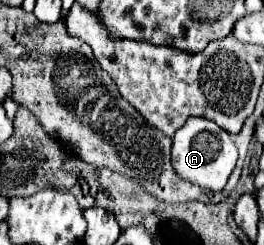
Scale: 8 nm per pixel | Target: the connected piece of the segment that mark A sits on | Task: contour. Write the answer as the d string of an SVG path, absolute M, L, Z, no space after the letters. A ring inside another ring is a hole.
M189 118L173 136L171 164L175 174L209 192L221 192L227 186L235 162L237 162L237 146L231 134L215 126L215 122L207 122L205 118Z

